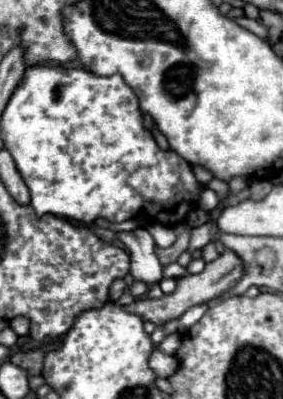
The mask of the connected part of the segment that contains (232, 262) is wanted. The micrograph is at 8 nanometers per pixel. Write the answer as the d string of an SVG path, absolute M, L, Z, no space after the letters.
M224 251L216 261L212 263L206 263L204 271L198 273L198 275L188 275L188 277L182 277L178 279L178 287L176 291L160 297L160 299L140 299L140 301L134 301L130 305L126 305L124 309L128 313L134 313L134 315L140 315L142 321L150 321L154 325L164 325L172 319L178 319L182 313L186 313L190 307L194 305L200 305L200 303L208 303L216 297L220 297L222 293L226 293L238 279L242 277L242 261L232 253L232 251Z

